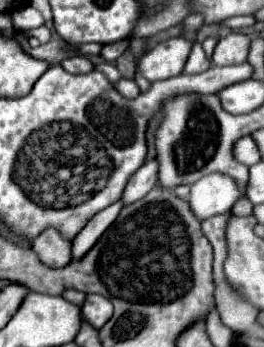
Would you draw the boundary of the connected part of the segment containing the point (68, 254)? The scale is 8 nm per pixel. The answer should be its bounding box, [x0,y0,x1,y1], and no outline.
[32,228,72,268]

